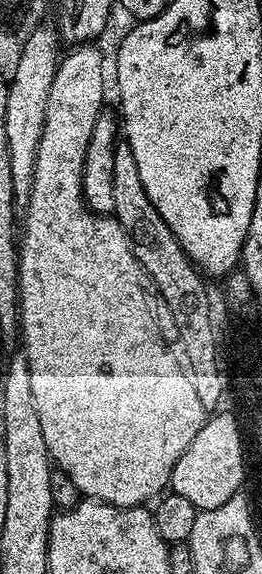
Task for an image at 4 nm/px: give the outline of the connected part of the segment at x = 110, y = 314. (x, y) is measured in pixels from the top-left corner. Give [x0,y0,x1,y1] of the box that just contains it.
[18,45,208,507]

